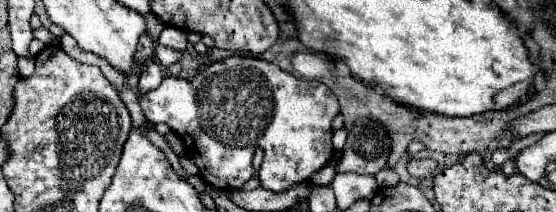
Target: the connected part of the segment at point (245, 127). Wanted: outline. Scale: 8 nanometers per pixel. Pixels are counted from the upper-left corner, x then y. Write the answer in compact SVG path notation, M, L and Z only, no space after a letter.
M232 55L210 63L208 67L200 69L192 79L172 75L164 77L160 87L138 95L138 101L150 123L166 123L174 133L178 133L186 147L186 157L196 163L196 167L200 169L200 177L206 181L206 185L220 191L244 187L244 183L254 173L252 157L256 149L264 151L264 161L258 169L258 175L264 189L270 191L284 191L300 181L310 179L312 173L320 171L334 153L330 141L332 119L340 113L336 95L320 81L298 79L264 59Z

